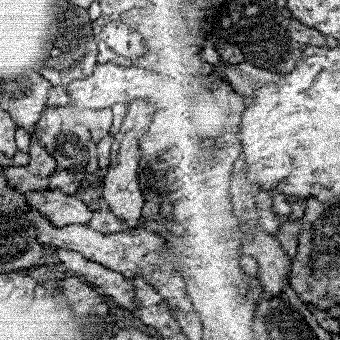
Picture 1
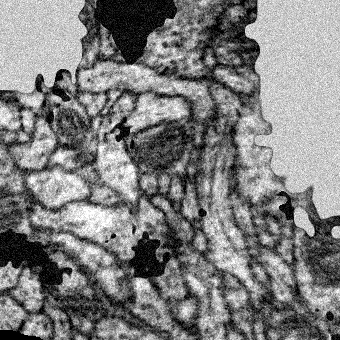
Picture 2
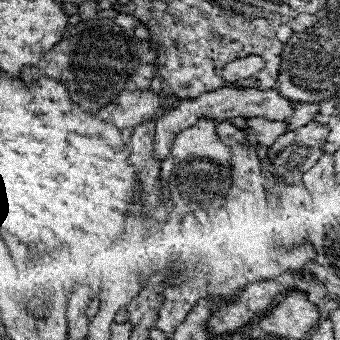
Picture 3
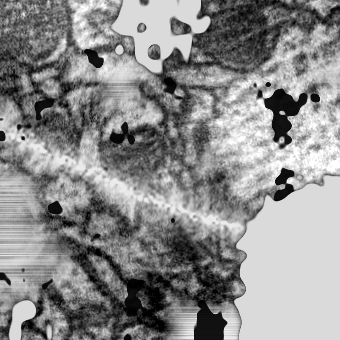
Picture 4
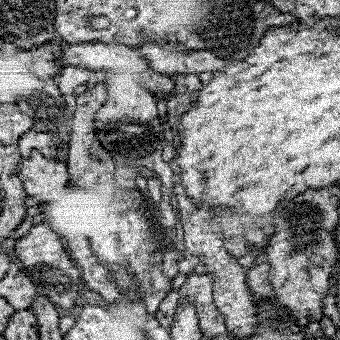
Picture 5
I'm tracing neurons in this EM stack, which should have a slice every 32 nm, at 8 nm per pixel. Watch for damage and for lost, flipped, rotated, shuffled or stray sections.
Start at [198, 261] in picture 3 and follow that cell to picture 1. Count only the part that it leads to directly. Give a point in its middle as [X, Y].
[138, 253]

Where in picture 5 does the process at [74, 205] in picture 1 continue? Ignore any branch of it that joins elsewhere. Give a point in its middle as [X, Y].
[47, 182]

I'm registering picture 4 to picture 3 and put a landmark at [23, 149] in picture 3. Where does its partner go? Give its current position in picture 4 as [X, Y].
[334, 93]

